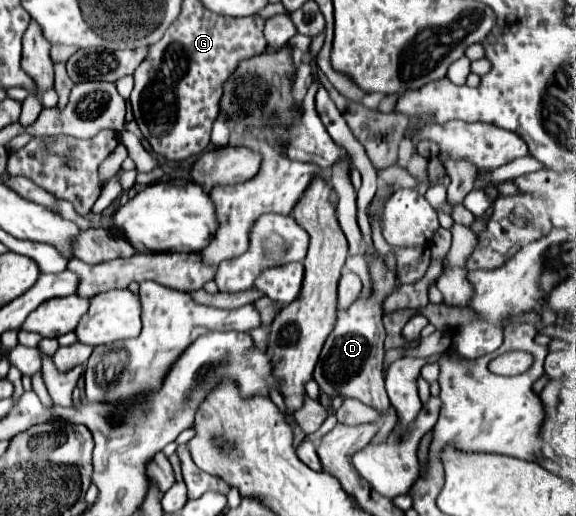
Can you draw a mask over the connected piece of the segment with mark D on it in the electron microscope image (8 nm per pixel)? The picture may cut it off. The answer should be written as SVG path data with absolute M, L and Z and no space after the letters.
M371 256L367 268L373 284L371 294L367 298L359 296L347 310L337 310L337 322L323 344L313 378L321 386L321 392L327 394L327 390L335 390L337 396L359 398L361 402L367 402L369 406L381 410L381 414L385 416L389 408L389 398L385 392L385 378L383 378L385 328L383 328L381 304L397 286L397 278L381 256Z

